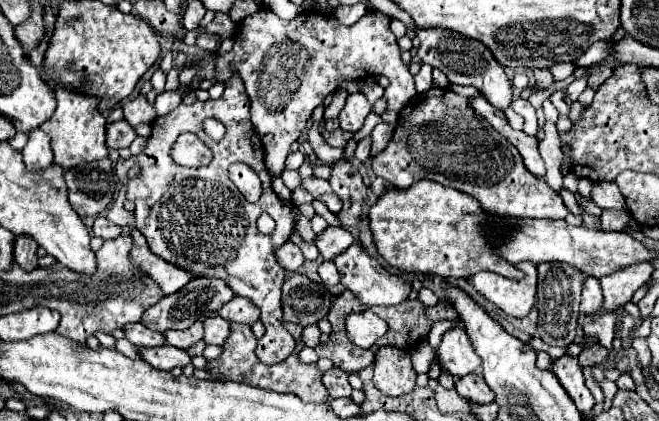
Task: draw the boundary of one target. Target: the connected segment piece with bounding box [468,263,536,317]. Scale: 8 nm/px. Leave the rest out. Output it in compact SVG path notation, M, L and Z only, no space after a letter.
M520 263L520 271L524 271L520 281L494 275L490 271L480 271L468 281L480 295L504 313L512 317L526 317L536 301L536 265Z

